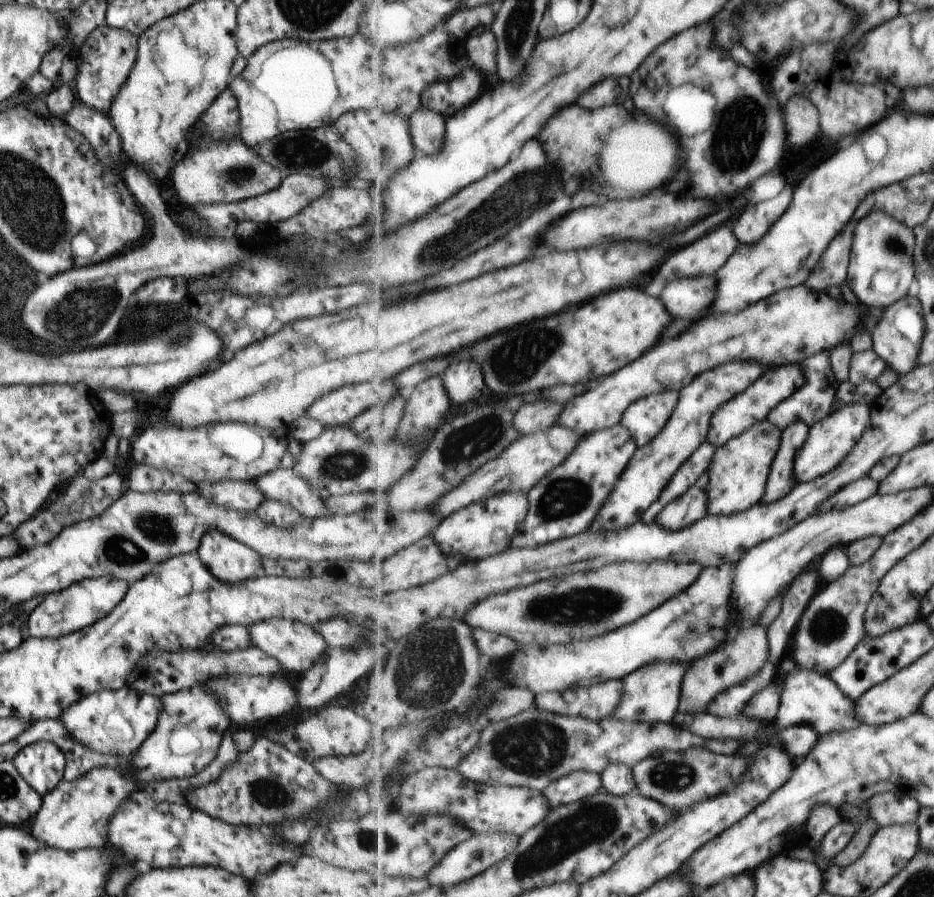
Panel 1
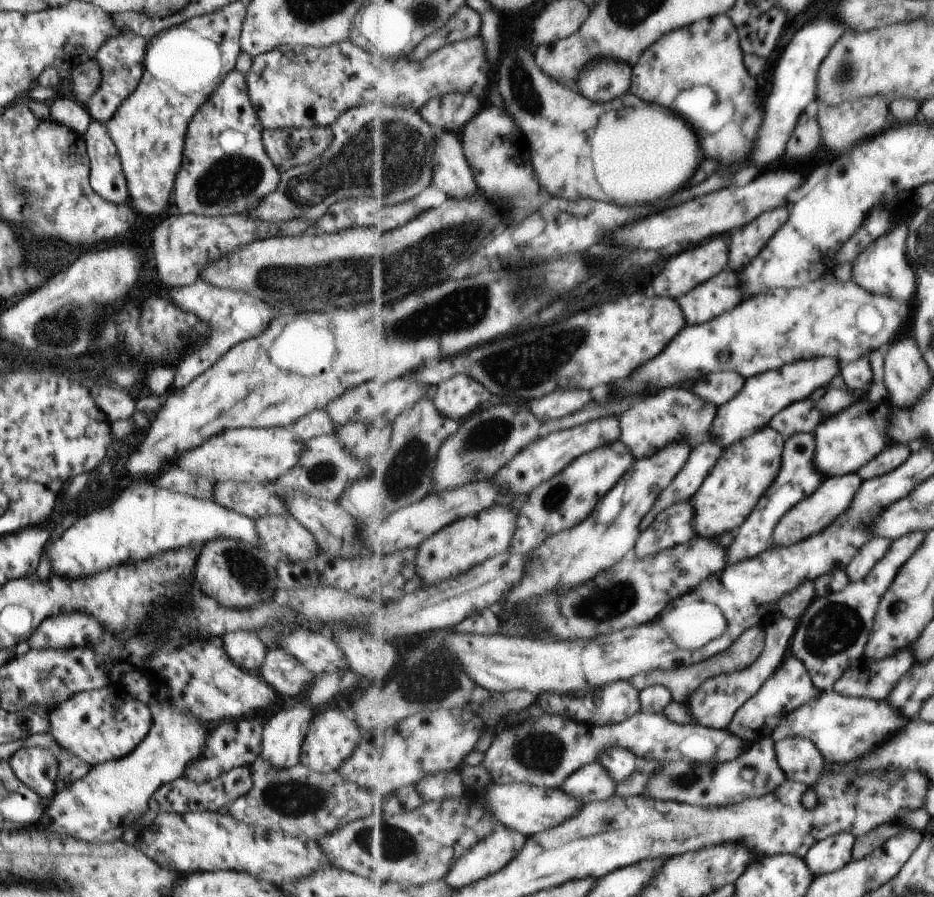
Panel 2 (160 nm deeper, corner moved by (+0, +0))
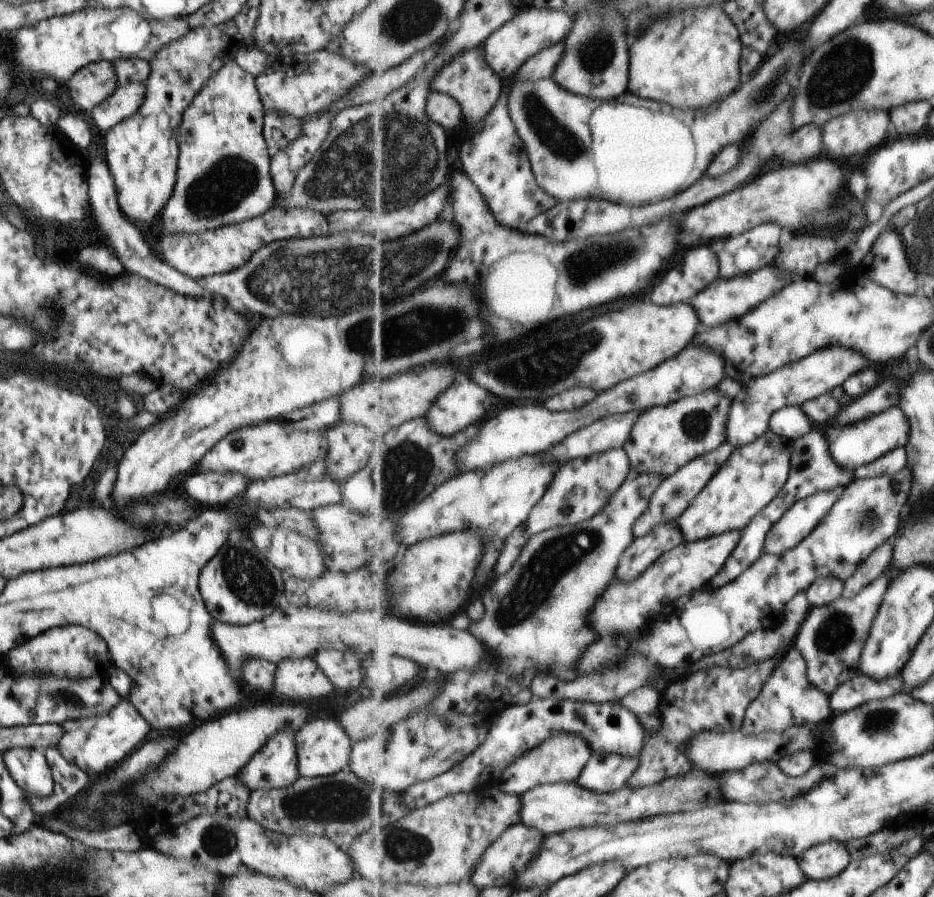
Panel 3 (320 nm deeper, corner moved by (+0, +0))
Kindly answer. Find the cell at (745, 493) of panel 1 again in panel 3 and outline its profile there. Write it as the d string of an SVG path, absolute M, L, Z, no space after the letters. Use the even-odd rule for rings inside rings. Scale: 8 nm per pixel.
M771 429L751 444L736 447L731 458L711 479L711 482L695 497L686 511L675 521L683 531L684 540L694 543L703 539L744 528L773 500L784 488L792 472L793 441L775 434Z

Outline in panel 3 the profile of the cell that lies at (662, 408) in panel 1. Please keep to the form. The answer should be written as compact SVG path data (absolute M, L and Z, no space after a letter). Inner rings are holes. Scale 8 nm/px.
M719 389L683 397L667 406L648 409L636 422L624 448L632 470L641 475L660 475L663 480L701 455L728 441L728 420L734 400Z

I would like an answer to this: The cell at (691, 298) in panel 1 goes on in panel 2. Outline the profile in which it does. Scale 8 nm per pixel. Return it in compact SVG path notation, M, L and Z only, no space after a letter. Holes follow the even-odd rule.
M727 268L711 280L700 284L681 298L689 324L705 324L729 310L735 310L745 300L741 280L736 272Z

